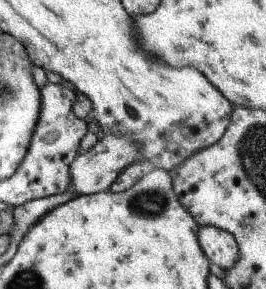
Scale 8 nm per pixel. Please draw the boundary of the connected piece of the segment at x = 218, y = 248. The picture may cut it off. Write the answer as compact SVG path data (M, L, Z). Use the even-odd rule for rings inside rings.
M202 225L197 230L197 243L205 259L221 269L231 268L237 259L237 244L229 232Z

